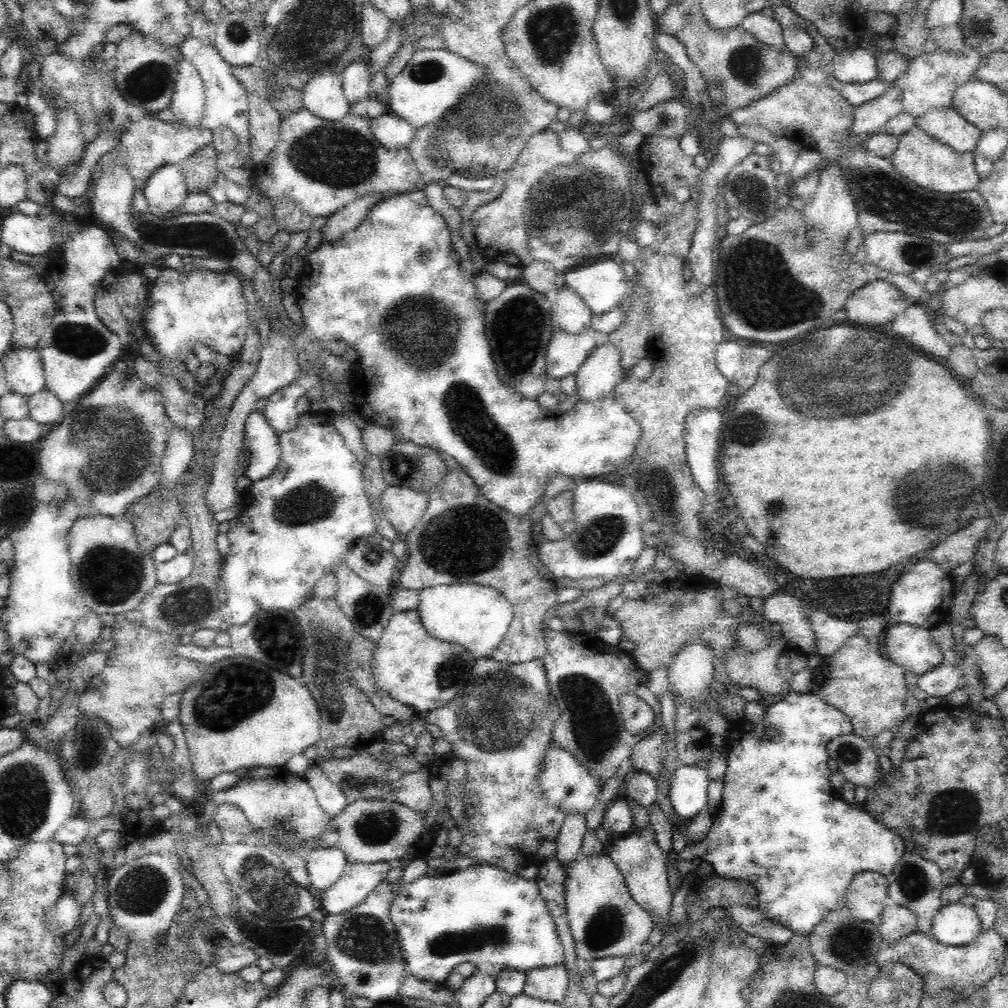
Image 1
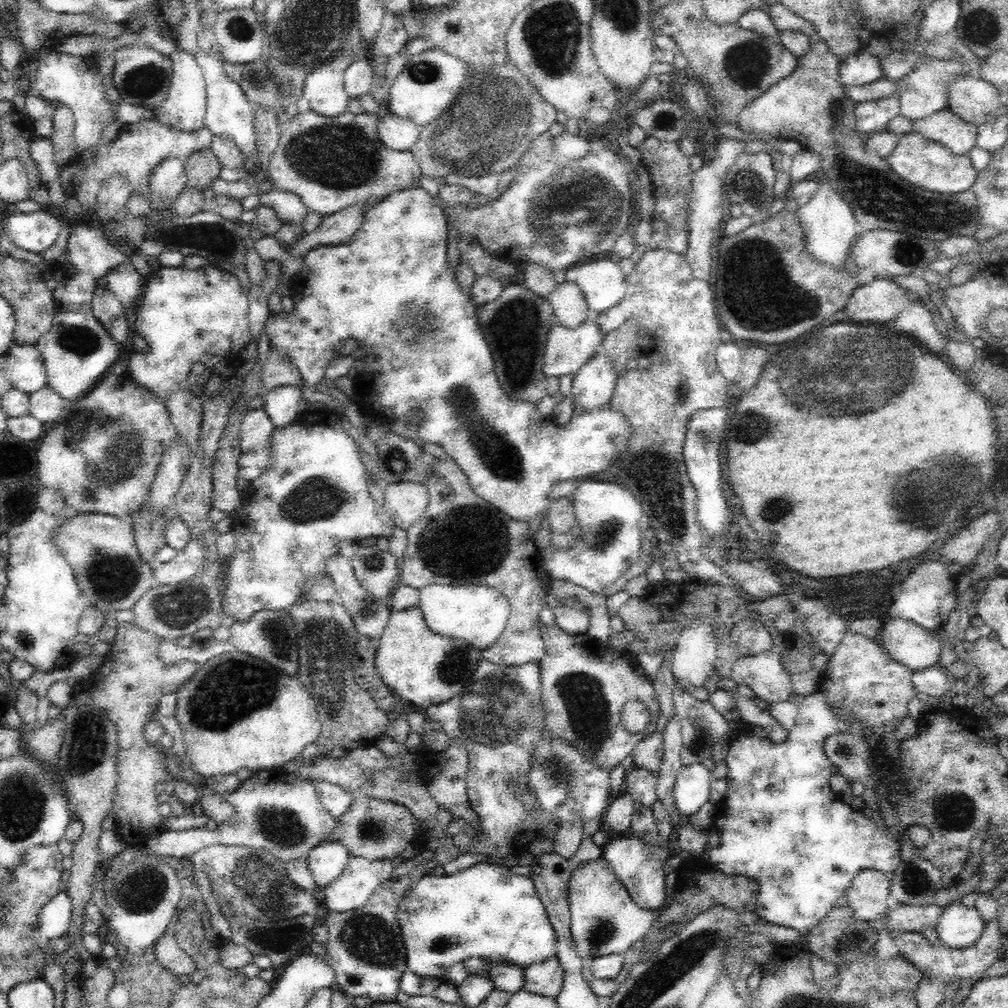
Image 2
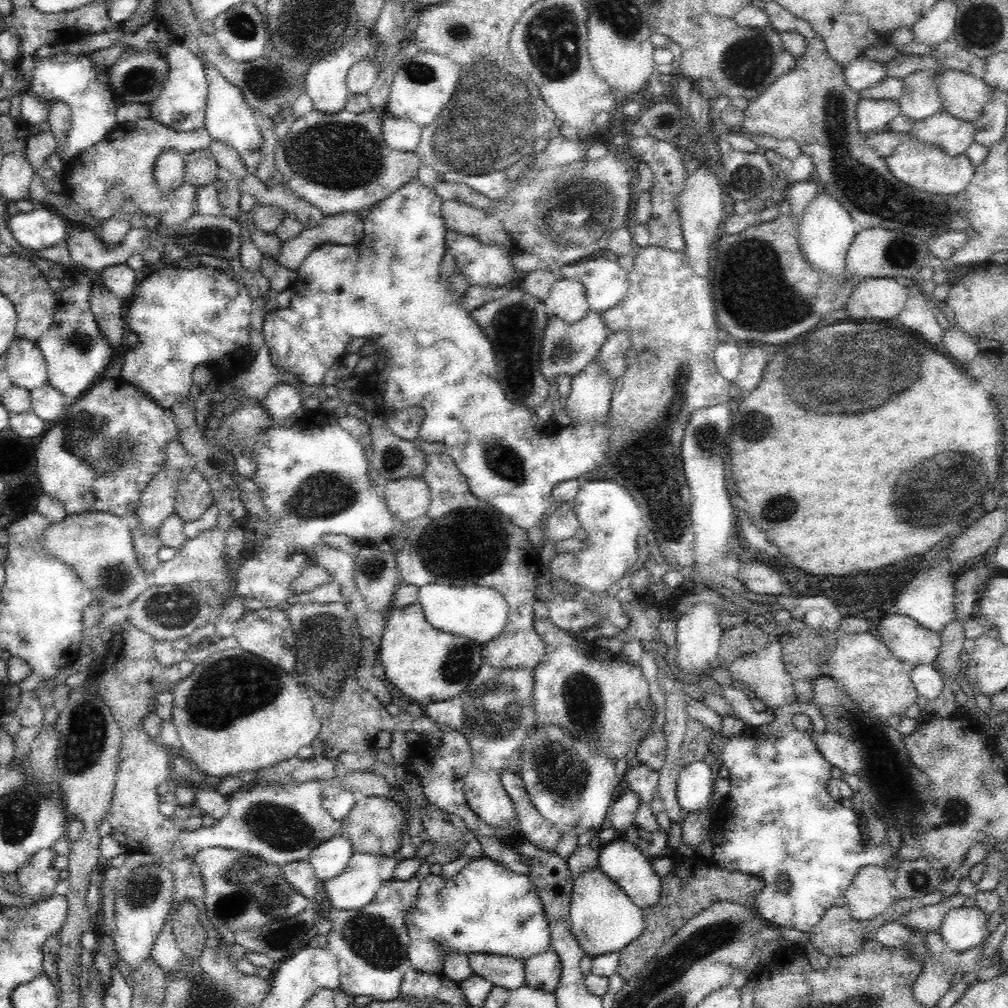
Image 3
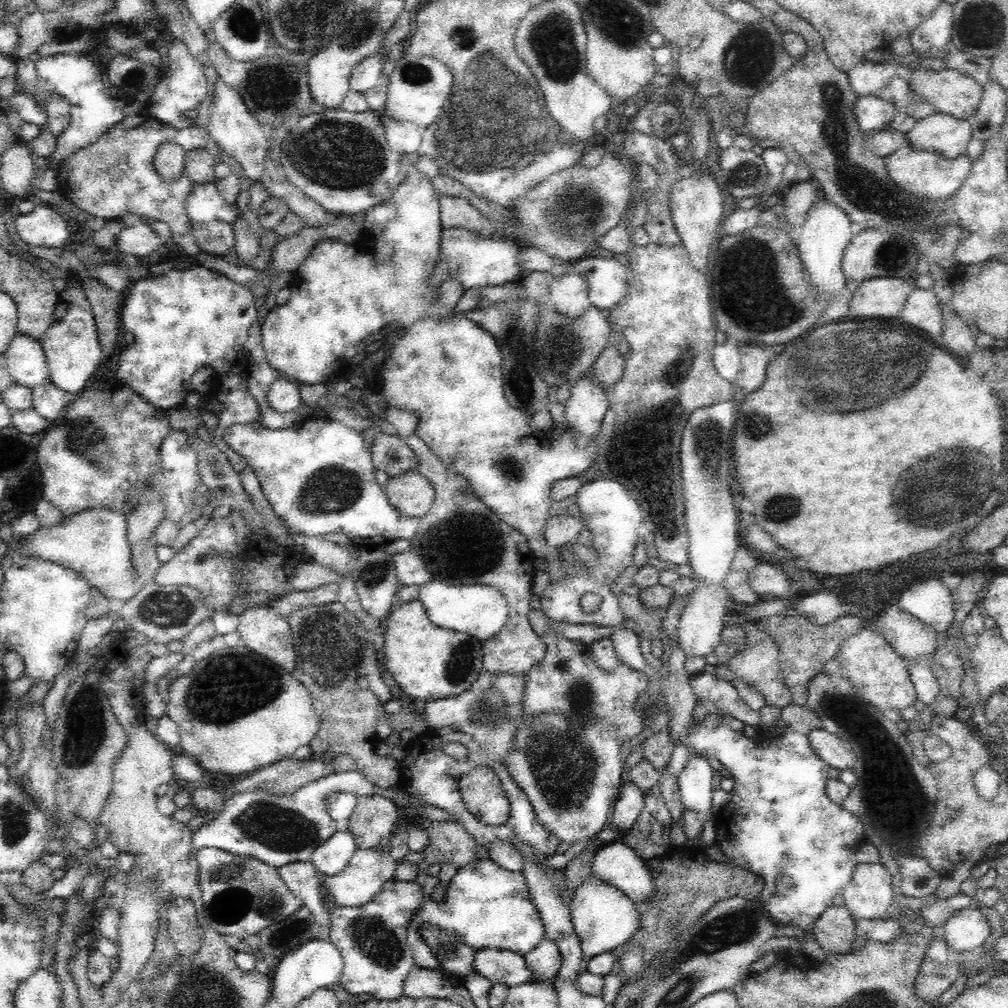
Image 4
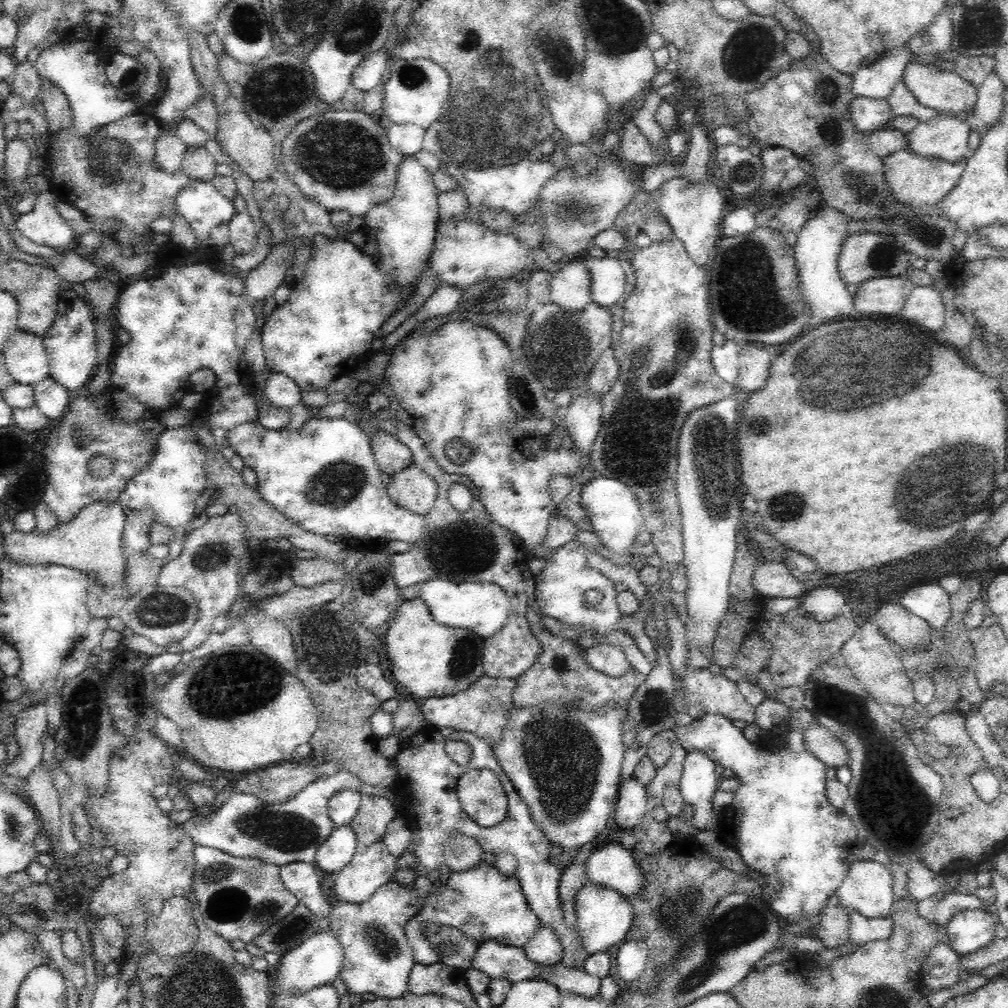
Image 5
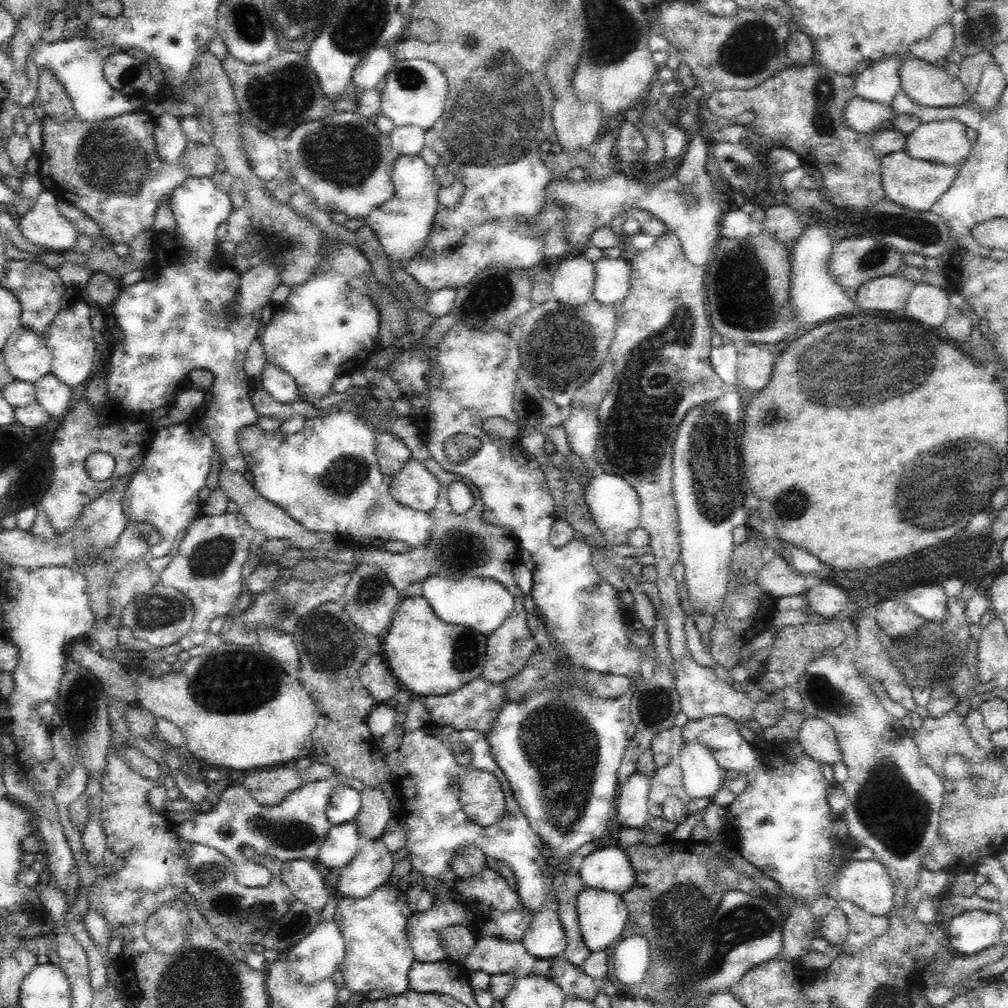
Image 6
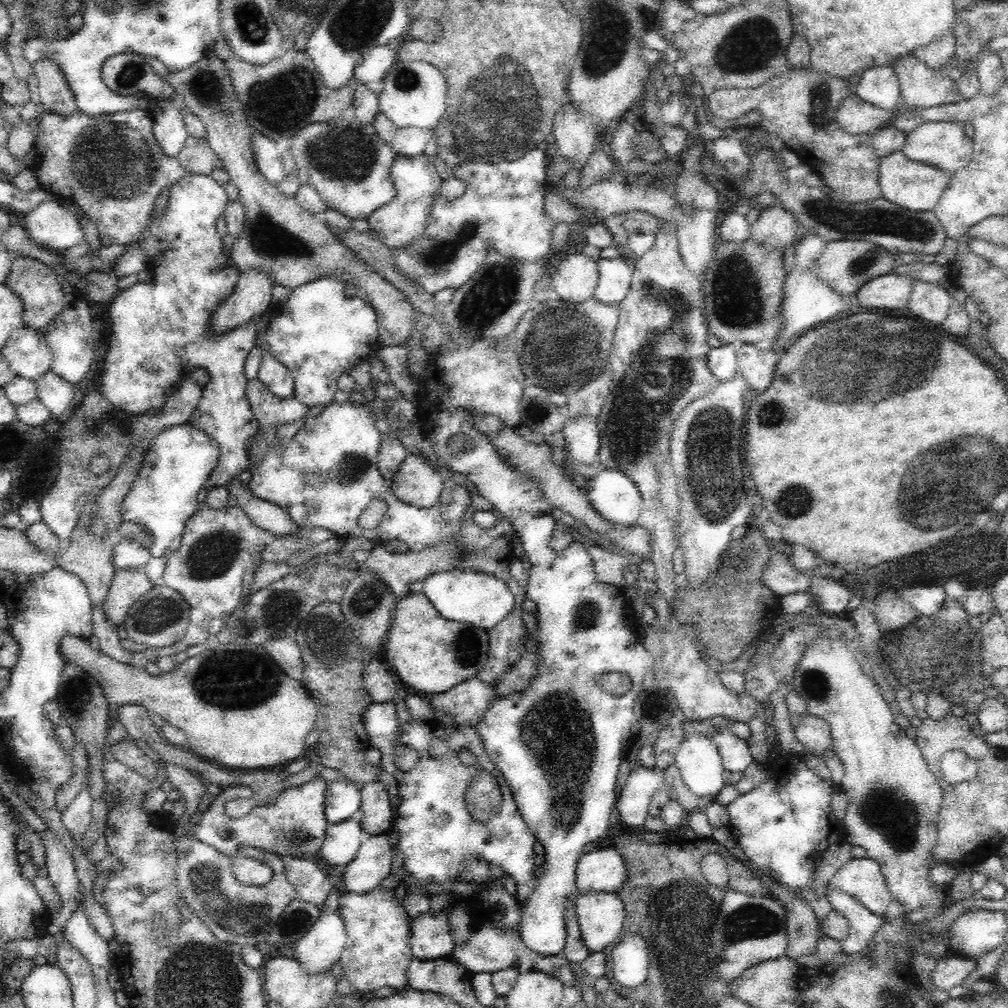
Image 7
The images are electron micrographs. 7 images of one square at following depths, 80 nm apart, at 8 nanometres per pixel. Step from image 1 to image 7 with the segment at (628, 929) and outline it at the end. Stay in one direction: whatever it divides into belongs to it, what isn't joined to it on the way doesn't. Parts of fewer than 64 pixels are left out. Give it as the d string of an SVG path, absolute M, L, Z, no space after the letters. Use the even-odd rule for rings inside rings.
M615 892L578 894L574 905L584 945L590 953L614 943L625 919L624 903Z

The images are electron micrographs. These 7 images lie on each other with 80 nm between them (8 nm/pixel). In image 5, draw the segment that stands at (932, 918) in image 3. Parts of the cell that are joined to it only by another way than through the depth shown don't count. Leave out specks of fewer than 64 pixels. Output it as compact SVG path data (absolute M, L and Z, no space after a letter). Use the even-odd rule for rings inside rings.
M951 891L945 894L941 900L932 908L931 915L933 920L940 926L946 926L947 922L960 911L976 910L976 908L982 908L988 912L996 915L995 904L988 904L975 894L962 894L961 892Z

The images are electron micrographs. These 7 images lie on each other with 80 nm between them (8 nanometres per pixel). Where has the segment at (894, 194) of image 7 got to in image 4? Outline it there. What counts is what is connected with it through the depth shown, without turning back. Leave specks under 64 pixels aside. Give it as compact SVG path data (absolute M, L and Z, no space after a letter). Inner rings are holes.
M910 143L898 148L896 152L885 156L885 163L893 182L910 194L920 198L946 200L960 188L973 165L973 160L966 154L950 159L933 150L916 148Z

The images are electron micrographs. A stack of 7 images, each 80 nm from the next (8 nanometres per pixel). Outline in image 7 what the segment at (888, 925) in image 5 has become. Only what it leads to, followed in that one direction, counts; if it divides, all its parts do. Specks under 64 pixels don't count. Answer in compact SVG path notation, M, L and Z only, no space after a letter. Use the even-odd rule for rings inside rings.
M830 889L827 899L833 909L835 908L848 919L848 937L842 940L842 953L853 956L864 951L871 944L877 928L880 928L886 921L884 915L875 915L854 897L842 891Z

